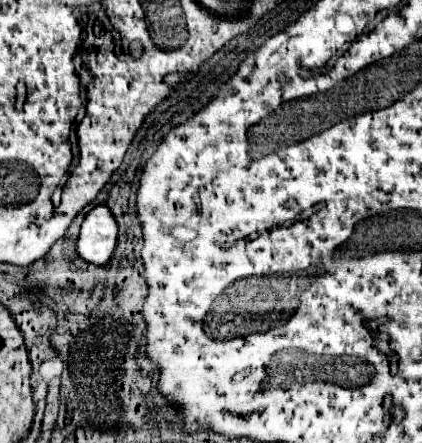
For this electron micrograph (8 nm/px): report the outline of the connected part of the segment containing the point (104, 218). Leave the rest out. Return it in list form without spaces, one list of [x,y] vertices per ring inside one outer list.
[[[96,205],[88,211],[80,235],[76,241],[76,253],[80,259],[92,265],[106,265],[116,249],[116,219],[106,205]]]

